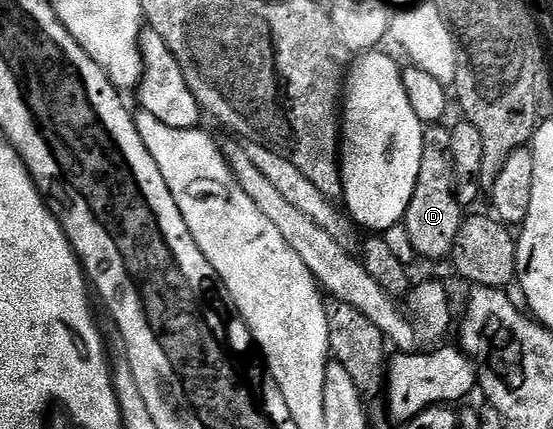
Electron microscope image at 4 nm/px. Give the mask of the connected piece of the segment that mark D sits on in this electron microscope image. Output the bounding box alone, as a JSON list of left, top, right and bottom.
[402,123,462,260]

